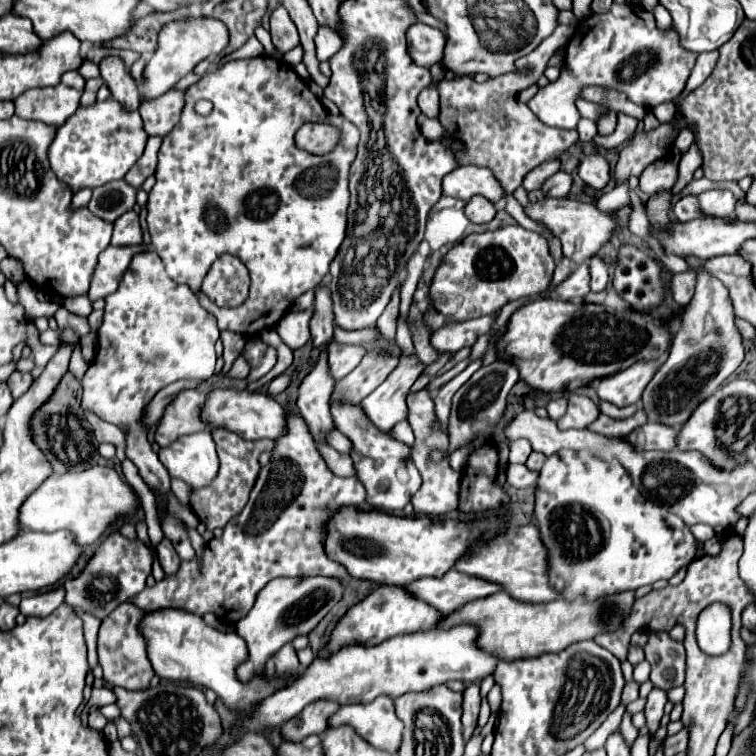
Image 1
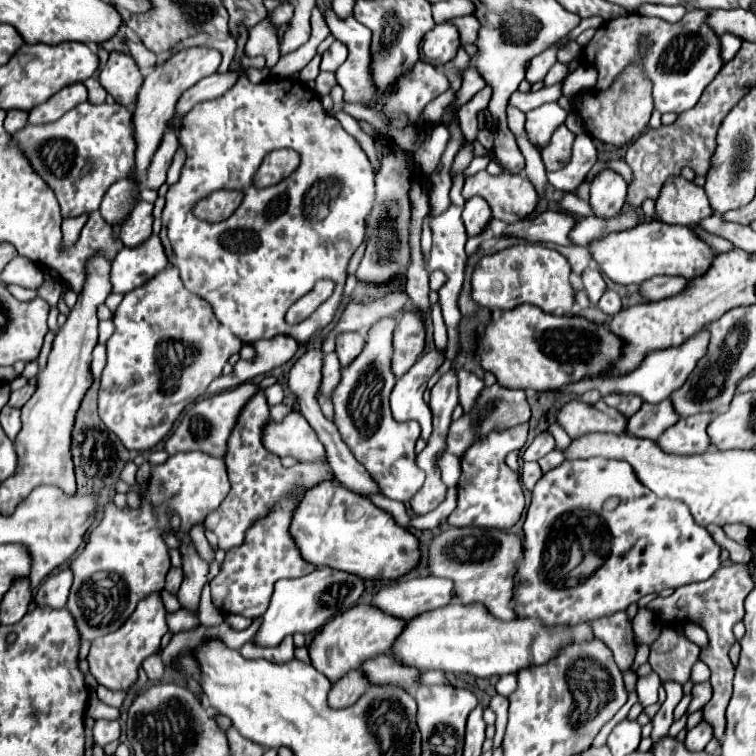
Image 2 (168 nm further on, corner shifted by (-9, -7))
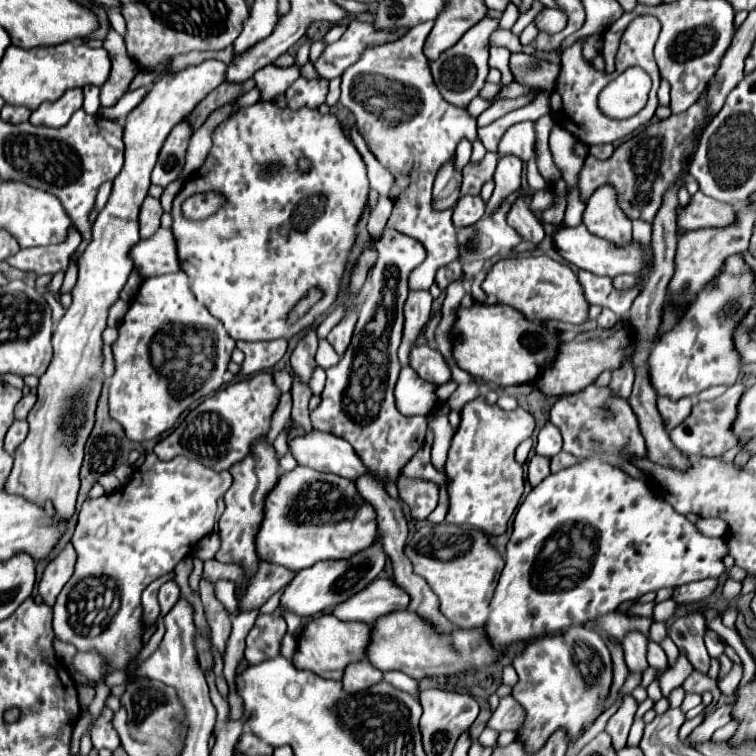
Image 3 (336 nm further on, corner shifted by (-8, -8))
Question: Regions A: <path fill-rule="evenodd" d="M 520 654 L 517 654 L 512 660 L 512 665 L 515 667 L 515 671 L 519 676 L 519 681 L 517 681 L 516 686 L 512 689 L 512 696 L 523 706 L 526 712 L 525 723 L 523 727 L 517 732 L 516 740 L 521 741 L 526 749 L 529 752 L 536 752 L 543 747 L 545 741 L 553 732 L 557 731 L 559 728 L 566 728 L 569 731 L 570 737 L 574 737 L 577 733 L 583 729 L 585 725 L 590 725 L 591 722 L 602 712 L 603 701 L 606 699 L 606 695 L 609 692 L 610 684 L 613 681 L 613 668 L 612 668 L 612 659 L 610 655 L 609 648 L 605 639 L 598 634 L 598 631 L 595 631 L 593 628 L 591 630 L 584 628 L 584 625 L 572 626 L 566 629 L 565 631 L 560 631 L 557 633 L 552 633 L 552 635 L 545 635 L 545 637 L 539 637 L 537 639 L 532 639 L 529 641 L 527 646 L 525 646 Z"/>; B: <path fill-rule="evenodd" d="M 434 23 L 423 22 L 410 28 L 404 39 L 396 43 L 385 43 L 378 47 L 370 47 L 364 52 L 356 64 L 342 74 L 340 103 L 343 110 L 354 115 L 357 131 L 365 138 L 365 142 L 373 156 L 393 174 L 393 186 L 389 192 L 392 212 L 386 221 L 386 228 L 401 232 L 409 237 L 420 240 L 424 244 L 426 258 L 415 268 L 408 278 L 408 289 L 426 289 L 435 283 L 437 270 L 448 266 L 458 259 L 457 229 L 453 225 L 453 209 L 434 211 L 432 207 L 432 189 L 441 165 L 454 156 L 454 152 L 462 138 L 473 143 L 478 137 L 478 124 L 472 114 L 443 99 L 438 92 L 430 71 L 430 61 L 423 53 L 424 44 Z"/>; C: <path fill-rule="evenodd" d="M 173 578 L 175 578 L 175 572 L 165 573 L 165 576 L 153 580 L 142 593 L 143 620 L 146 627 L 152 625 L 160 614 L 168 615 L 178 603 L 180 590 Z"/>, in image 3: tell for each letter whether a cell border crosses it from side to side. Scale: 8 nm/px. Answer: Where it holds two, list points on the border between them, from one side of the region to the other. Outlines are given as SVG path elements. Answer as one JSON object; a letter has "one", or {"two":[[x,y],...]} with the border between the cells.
{"A":"one","B":"one","C":{"two":[[172,579],[168,578],[157,591],[157,606],[160,613]]}}

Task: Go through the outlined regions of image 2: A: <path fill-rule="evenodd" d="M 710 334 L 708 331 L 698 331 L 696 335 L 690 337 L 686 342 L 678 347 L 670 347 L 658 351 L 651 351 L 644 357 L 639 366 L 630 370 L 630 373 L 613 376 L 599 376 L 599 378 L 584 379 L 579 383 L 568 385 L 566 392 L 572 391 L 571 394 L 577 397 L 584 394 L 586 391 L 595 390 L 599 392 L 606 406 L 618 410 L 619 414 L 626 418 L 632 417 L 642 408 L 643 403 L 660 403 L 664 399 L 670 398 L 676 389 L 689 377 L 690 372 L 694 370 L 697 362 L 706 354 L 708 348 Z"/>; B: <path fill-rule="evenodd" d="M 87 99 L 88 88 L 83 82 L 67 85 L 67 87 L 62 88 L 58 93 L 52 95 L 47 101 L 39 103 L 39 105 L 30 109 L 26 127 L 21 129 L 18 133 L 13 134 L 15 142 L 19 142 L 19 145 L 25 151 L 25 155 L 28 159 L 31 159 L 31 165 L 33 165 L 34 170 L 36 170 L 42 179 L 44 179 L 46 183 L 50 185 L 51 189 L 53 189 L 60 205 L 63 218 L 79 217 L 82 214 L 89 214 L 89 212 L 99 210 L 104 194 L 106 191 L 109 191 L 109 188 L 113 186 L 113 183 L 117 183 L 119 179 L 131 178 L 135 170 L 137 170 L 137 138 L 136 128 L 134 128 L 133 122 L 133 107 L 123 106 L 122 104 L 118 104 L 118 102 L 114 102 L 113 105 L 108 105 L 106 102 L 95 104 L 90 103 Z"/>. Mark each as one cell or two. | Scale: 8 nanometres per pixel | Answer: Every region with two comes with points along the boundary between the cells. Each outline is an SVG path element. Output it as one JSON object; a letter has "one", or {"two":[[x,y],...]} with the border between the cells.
{"A":{"two":[[603,398],[607,394],[613,393],[632,394],[643,402]]},"B":{"two":[[86,100],[79,102],[56,121],[28,124]]}}

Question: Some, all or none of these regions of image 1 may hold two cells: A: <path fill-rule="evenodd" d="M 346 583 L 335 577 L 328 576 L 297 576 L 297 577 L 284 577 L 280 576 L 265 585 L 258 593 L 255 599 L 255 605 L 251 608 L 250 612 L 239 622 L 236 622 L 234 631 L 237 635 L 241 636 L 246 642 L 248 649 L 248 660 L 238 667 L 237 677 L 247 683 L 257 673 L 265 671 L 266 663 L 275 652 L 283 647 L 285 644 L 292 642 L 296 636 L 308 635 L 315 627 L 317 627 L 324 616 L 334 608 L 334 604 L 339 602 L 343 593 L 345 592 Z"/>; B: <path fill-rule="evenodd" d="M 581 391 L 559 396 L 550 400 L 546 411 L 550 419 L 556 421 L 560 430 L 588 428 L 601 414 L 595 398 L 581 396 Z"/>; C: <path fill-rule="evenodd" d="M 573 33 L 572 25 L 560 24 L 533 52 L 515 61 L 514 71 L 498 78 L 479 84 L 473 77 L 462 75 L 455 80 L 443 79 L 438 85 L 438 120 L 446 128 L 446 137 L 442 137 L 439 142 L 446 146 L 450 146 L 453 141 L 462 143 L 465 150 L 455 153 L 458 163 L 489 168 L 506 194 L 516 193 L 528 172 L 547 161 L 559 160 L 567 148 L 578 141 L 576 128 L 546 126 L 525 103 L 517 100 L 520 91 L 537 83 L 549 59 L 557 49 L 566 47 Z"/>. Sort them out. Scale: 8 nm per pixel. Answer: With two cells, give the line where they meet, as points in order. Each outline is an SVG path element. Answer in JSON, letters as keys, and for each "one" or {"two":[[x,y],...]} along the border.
{"A":"one","B":{"two":[[567,394],[567,407],[556,421]]},"C":"one"}

